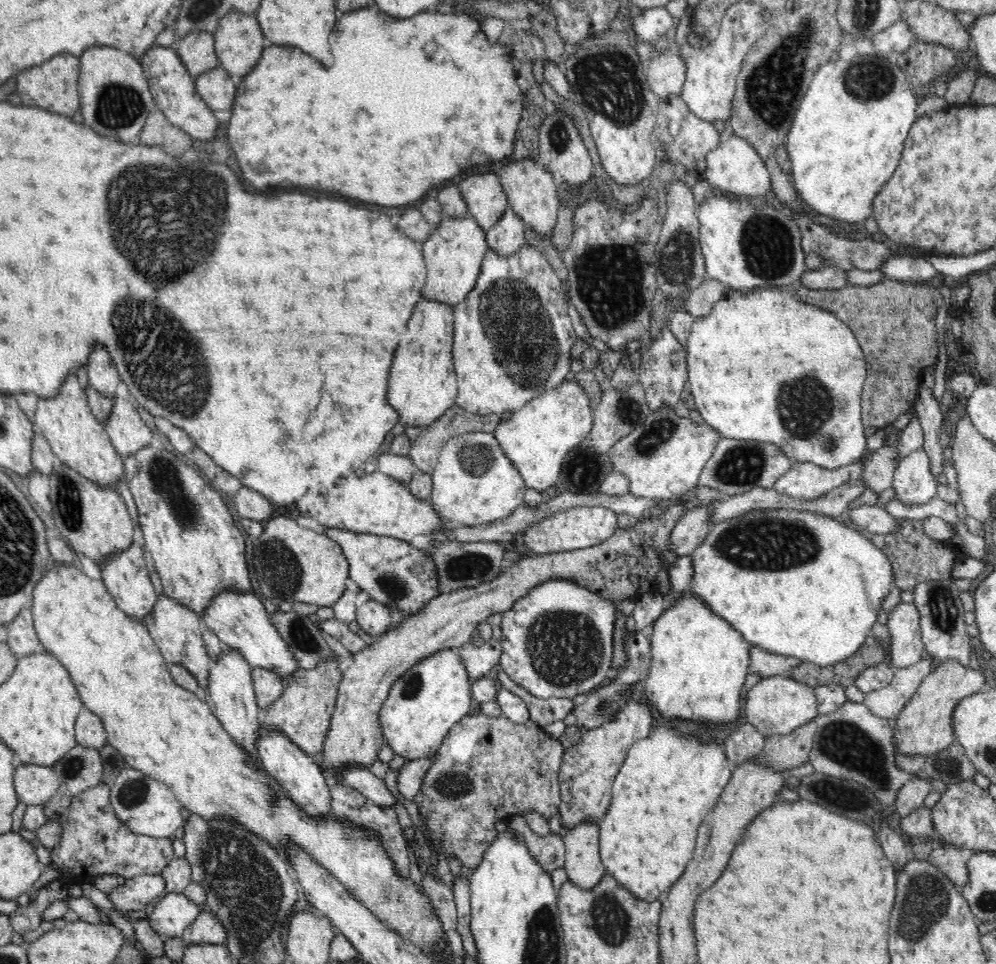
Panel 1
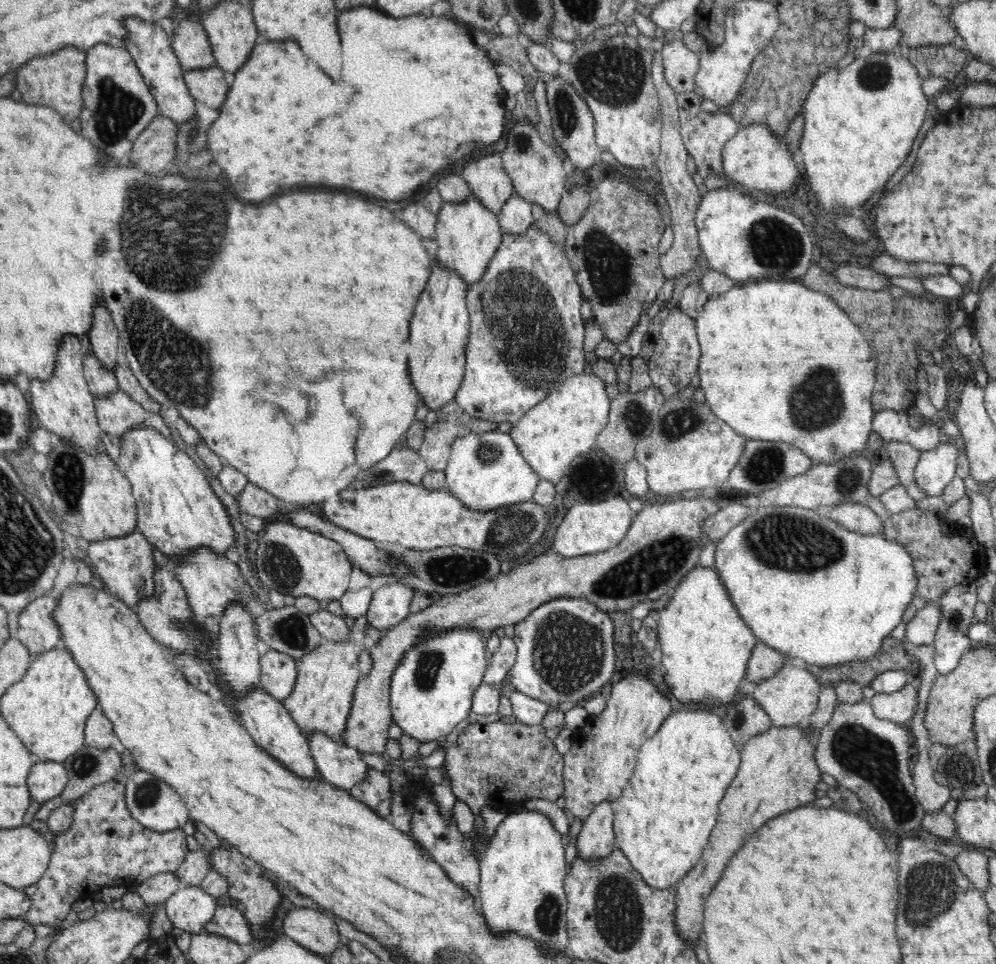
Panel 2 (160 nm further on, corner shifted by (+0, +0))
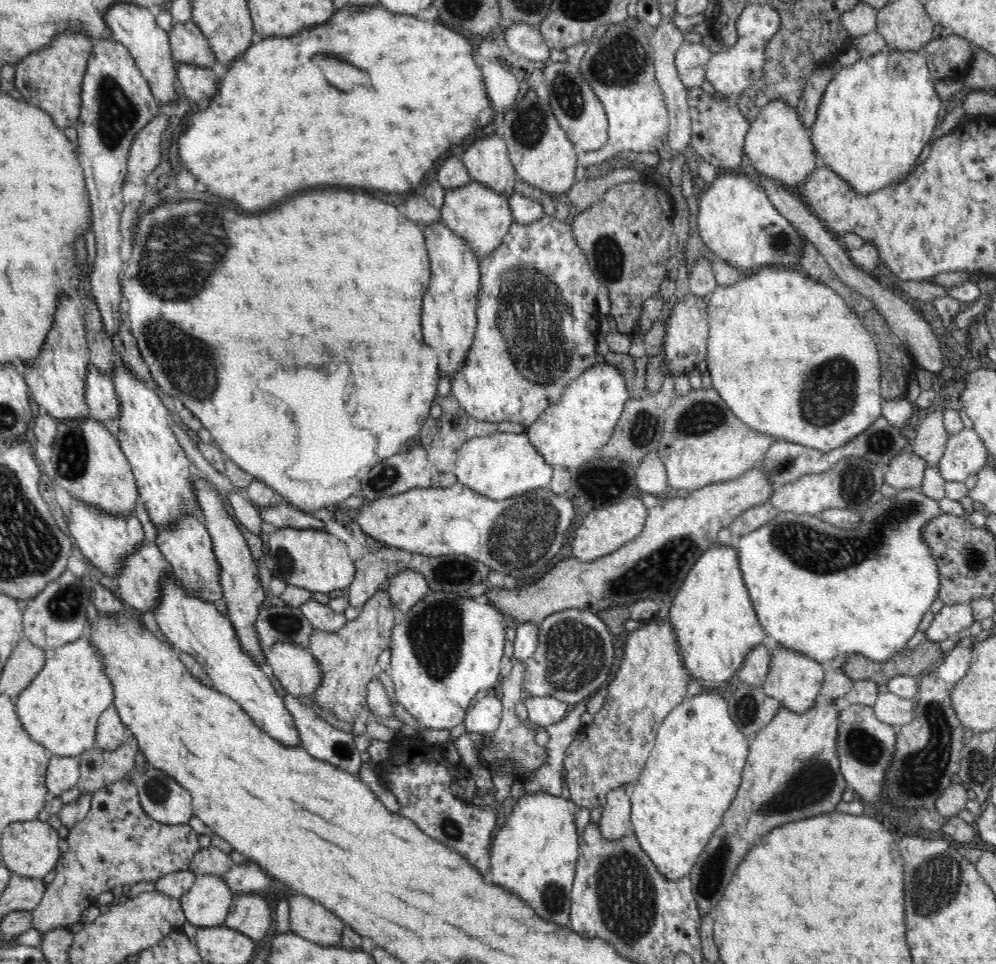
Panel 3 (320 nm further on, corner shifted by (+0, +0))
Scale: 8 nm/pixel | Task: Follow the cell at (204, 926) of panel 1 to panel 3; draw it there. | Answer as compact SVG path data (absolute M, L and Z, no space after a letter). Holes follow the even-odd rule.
M244 895L232 902L223 924L258 942L271 934L272 908L258 895Z

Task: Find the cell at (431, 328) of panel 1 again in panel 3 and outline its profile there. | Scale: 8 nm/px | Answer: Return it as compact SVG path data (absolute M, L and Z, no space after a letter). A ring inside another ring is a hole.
M442 219L426 227L431 279L422 306L422 330L428 342L436 342L440 352L440 372L451 375L463 367L476 330L476 302L480 290L480 263L464 238L455 234Z

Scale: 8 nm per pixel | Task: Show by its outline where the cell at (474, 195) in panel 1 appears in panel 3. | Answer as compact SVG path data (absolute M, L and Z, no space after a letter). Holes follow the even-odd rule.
M492 134L492 136L476 140L467 147L461 159L472 181L480 182L489 190L494 190L503 196L509 197L515 193L515 184L518 177L508 156L508 147L506 147L502 135Z

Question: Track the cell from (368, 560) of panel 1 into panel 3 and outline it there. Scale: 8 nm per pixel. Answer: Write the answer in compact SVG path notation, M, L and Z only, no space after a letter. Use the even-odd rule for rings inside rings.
M273 505L272 507L260 507L259 515L264 522L276 526L278 529L322 529L324 523L315 518L312 513L298 510L296 507L287 505Z

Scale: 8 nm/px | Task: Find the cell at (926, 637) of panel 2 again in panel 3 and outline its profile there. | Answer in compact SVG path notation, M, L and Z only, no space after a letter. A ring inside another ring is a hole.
M958 603L955 605L944 605L943 609L939 612L935 614L935 617L933 618L933 621L931 622L931 625L928 627L927 632L924 632L924 635L921 635L919 638L921 638L922 636L926 636L926 639L930 640L930 641L936 641L936 642L940 642L942 640L946 640L947 638L955 638L958 635L958 632L962 632L962 630L968 630L970 628L970 626L972 626L972 624L974 624L974 615L972 615L972 609L970 609L970 605L968 605L967 603Z

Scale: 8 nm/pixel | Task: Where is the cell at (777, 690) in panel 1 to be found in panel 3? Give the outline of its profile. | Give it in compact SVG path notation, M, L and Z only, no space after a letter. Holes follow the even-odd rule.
M780 644L771 656L770 672L763 683L764 693L780 702L780 706L786 707L794 713L806 712L818 702L821 686L824 682L825 665Z

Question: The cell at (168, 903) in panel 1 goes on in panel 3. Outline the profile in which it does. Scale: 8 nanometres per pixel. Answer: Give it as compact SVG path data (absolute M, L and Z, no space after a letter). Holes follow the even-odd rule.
M198 875L188 892L180 897L186 920L198 927L222 925L232 906L232 889L220 875Z

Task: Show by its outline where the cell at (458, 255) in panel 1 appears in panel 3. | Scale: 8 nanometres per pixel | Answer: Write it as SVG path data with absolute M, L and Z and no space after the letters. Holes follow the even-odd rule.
M472 180L470 184L462 186L462 188L445 190L445 200L440 212L442 221L455 234L467 241L480 260L500 246L509 226L514 223L509 197L489 190L484 184Z

